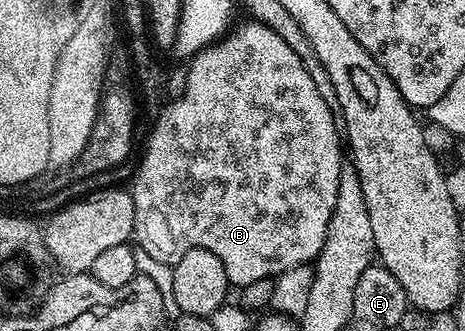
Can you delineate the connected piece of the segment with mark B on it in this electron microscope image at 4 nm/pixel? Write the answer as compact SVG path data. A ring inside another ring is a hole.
M245 21L227 31L221 39L203 48L189 60L187 66L187 85L182 96L171 98L157 112L158 120L150 131L150 140L146 143L146 152L142 155L142 164L134 175L134 234L133 242L141 251L148 253L161 263L173 264L188 253L188 249L208 249L216 253L228 273L231 284L241 289L252 285L252 281L264 281L283 275L293 267L304 267L313 264L326 240L328 221L332 209L336 209L336 189L340 189L340 173L344 166L344 143L340 138L340 127L336 122L335 112L328 109L327 96L318 88L313 79L311 68L306 67L295 50L269 27L255 21Z

